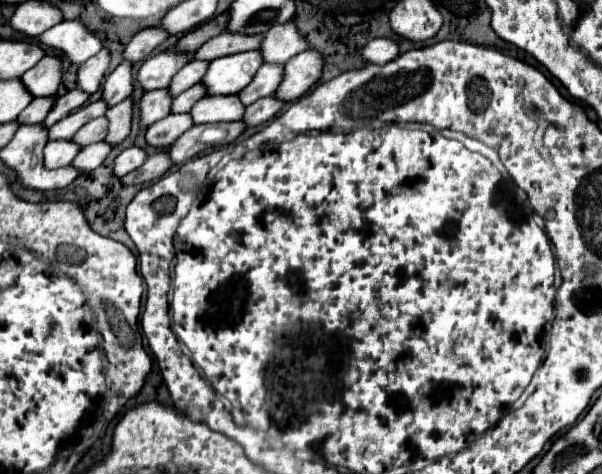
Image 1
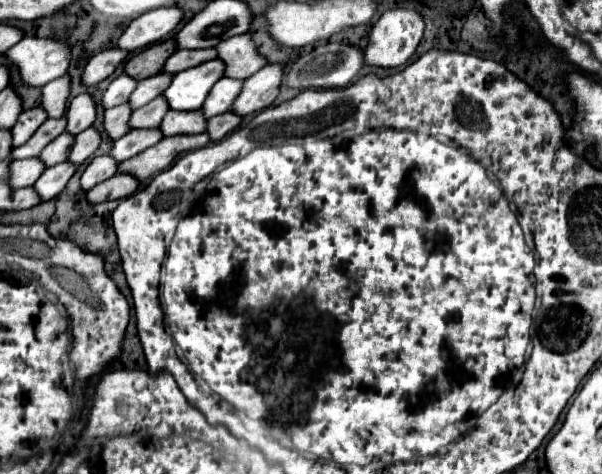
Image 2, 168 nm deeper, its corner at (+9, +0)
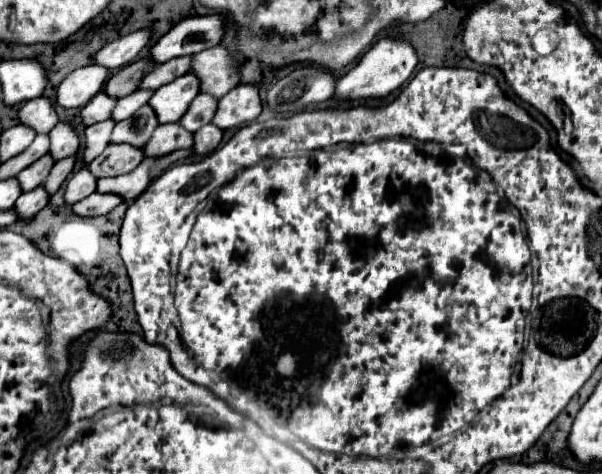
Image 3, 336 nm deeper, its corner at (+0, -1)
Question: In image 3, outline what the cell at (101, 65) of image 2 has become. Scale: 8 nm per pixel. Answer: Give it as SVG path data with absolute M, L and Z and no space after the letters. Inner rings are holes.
M97 63L73 71L57 89L57 105L83 107L105 87L109 73L111 71L107 67Z

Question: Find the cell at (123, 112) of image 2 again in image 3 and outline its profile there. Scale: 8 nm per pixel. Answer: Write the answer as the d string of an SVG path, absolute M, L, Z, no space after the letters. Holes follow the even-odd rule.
M107 119L101 123L95 123L91 127L87 127L85 131L85 149L81 149L81 157L85 161L93 161L95 157L99 157L103 153L103 149L109 145L111 139L111 131L115 127L117 121Z

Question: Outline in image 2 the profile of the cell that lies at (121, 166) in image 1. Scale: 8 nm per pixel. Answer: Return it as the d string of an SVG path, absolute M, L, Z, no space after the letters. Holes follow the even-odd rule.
M100 156L100 158L94 158L86 170L82 172L80 176L80 188L86 192L90 190L92 186L96 186L98 182L104 182L108 180L110 176L116 174L116 168L118 168L118 162L114 162L114 158L110 156Z

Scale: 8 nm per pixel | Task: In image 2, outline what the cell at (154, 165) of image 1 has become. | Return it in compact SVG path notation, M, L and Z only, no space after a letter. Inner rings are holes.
M116 174L106 182L100 182L92 190L86 192L88 204L102 204L108 200L122 200L138 190L138 180L130 174Z

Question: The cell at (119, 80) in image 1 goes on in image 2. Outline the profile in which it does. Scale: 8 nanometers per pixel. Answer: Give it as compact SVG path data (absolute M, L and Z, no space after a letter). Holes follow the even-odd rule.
M90 94L76 96L66 110L66 132L76 136L88 126L92 126L92 122L96 120L96 108L98 106Z

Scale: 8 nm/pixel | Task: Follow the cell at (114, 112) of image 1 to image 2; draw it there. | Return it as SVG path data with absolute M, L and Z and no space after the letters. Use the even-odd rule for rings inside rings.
M86 128L82 134L76 136L74 144L72 144L72 150L70 150L70 156L68 156L68 162L72 164L82 164L100 144L100 132L96 128Z

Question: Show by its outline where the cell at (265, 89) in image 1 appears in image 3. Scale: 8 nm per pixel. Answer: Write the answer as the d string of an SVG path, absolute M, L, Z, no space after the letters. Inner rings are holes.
M201 93L199 97L193 99L191 107L187 109L187 113L183 115L183 119L179 121L187 131L195 133L199 127L207 125L213 121L215 111L217 111L217 97L209 95L209 93Z

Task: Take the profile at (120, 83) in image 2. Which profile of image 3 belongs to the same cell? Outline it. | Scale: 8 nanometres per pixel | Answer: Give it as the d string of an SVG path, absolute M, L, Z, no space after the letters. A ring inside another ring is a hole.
M99 93L95 95L81 111L81 117L83 117L83 123L85 125L93 125L93 123L99 123L99 121L105 121L111 117L113 109L115 109L115 103L119 99L117 97L109 97L107 93Z

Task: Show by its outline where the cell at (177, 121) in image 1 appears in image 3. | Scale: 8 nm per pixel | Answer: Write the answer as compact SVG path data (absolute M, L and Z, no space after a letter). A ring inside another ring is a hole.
M113 143L97 159L89 163L89 169L97 177L117 177L135 169L143 159L143 147L135 147L129 143Z

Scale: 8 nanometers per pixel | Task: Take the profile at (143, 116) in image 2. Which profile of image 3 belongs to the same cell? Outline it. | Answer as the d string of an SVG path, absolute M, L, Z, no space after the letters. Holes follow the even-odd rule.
M143 105L133 117L119 121L115 125L111 143L131 143L135 147L143 147L151 139L157 125L159 125L159 121L155 117L155 111L147 105Z

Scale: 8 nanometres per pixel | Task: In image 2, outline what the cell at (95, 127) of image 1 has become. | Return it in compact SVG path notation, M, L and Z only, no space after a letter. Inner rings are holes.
M64 132L64 134L60 134L58 138L54 138L54 140L38 154L38 158L42 160L42 164L44 164L46 168L56 166L58 162L66 162L66 156L70 154L72 142L74 142L74 136Z

